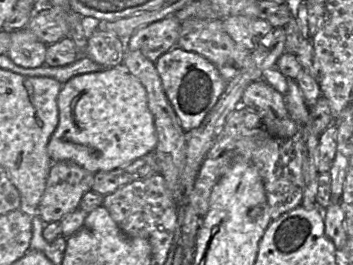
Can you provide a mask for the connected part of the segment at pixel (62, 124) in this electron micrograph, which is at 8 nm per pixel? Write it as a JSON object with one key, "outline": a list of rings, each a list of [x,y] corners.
{"outline":[[[123,65],[71,78],[61,88],[57,107],[58,125],[47,145],[48,155],[53,163],[70,161],[94,174],[101,171],[108,172],[130,164],[153,152],[156,147],[157,135],[154,118],[148,107],[146,90]]]}

